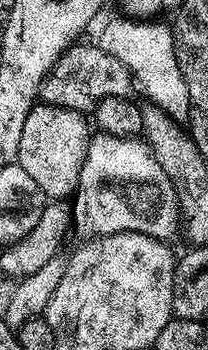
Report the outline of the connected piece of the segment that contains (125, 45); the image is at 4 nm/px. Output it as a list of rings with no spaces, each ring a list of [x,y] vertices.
[[[119,18],[109,22],[95,38],[103,52],[114,54],[127,67],[132,81],[150,98],[152,105],[174,120],[181,120],[189,113],[187,84],[179,72],[173,47],[173,26],[164,26],[161,20],[135,20]]]

